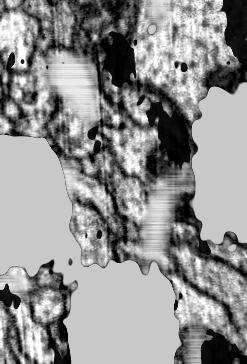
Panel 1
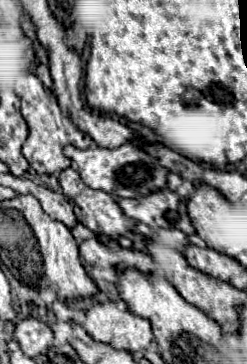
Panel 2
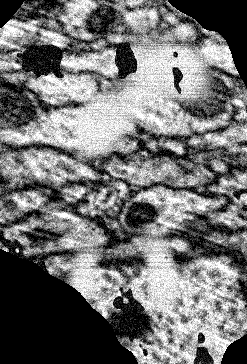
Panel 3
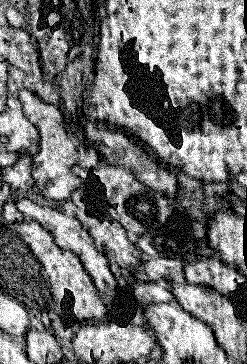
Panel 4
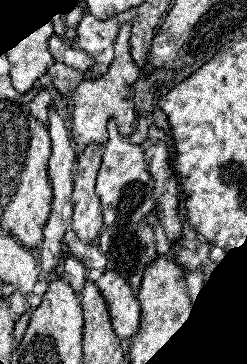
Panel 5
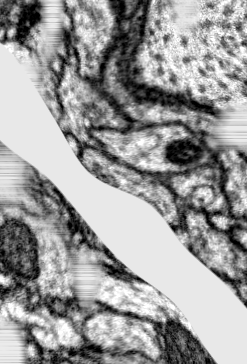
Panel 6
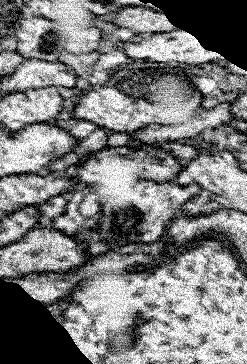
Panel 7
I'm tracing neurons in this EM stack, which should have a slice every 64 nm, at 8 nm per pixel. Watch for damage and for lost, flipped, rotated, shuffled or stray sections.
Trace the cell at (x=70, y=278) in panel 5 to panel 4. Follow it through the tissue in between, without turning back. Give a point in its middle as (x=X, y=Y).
(x=150, y=292)

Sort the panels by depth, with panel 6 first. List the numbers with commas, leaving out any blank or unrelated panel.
6, 3, 7, 2, 1, 4, 5

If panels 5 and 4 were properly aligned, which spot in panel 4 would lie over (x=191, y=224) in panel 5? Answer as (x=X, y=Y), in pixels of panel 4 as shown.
(x=208, y=182)

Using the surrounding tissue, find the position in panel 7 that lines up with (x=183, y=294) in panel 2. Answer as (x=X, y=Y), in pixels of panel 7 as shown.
(x=8, y=177)

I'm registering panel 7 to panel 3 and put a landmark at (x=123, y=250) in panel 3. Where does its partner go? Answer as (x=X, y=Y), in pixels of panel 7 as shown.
(x=113, y=264)

